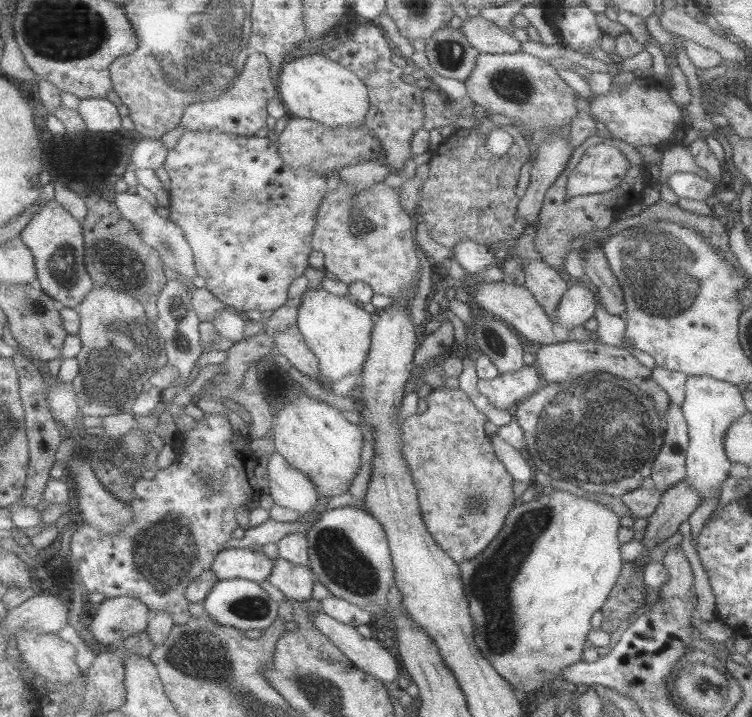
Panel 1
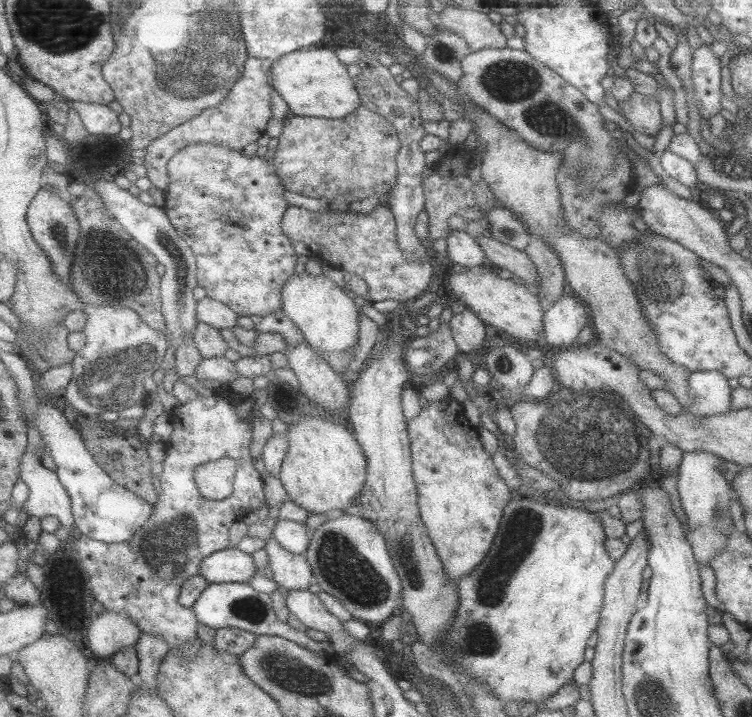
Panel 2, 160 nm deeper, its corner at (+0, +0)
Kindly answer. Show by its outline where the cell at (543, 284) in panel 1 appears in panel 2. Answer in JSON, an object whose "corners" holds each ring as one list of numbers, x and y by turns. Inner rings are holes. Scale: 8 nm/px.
{"corners":[[477,235,476,239,493,265,527,281,527,286,536,292,541,277,539,277,537,266,526,251,513,248,494,237]]}

